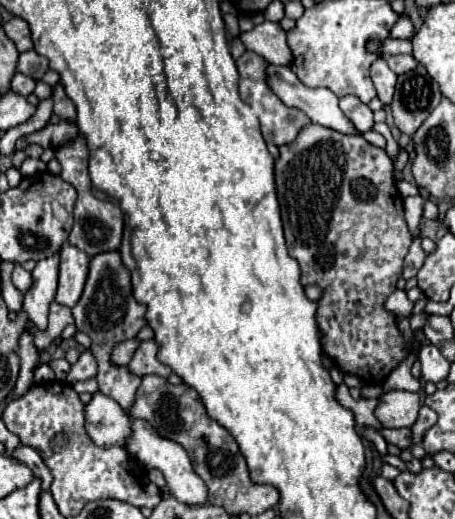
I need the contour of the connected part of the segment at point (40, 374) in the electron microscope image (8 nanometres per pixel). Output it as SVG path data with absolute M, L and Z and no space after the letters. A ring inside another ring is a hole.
M41 364L37 370L35 370L35 374L33 374L33 380L37 382L37 384L41 384L41 382L51 382L55 376L53 376L53 368L49 366L49 364Z

